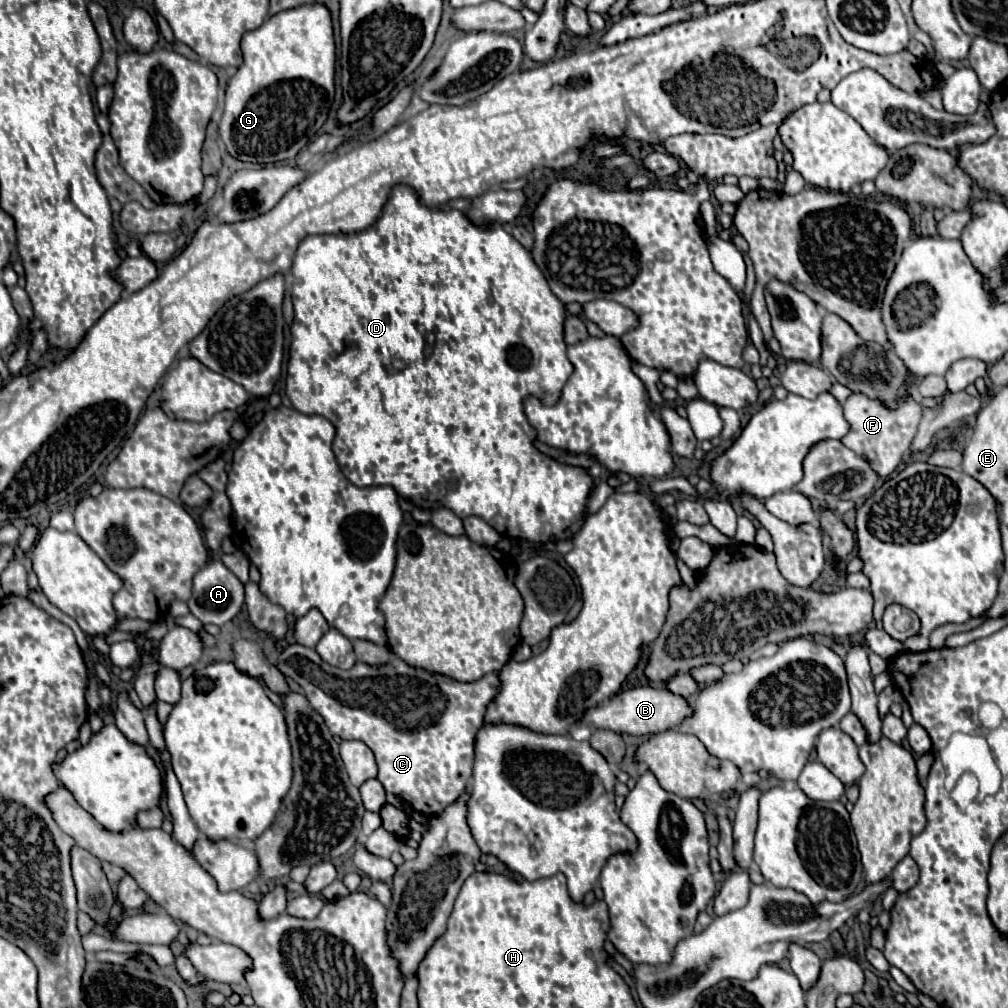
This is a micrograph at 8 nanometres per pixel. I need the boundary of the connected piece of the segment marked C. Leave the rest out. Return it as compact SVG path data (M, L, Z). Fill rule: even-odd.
M291 644L277 656L277 660L277 668L305 690L307 700L323 716L333 736L339 736L341 740L361 740L373 750L379 766L377 780L387 792L407 802L415 812L425 818L439 816L439 812L459 800L467 790L473 768L473 738L483 724L487 704L499 690L497 674L485 674L473 682L459 682L443 674L413 668L399 658L393 658L383 666L357 662L353 668L341 670L323 662L313 648L301 644Z

